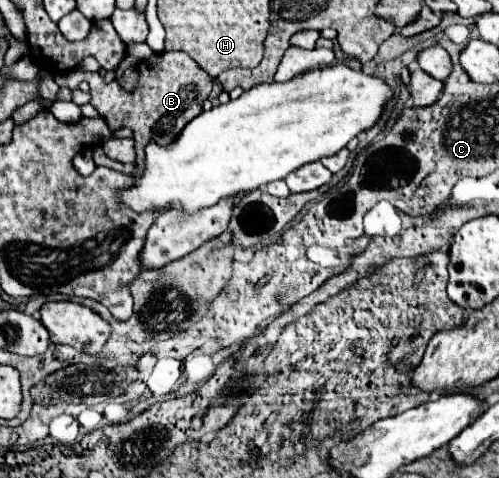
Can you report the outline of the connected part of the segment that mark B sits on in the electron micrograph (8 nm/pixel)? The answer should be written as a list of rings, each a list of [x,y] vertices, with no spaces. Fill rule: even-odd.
[[[183,52],[153,54],[149,60],[139,64],[137,72],[139,72],[139,84],[135,92],[121,90],[117,82],[105,84],[99,72],[83,72],[83,80],[91,86],[91,104],[107,120],[109,128],[133,130],[133,140],[137,150],[137,162],[133,174],[141,176],[145,164],[145,146],[149,142],[169,146],[171,142],[177,140],[185,124],[189,124],[195,116],[203,112],[203,102],[211,94],[211,76],[199,70],[199,66],[195,66],[189,54]]]

